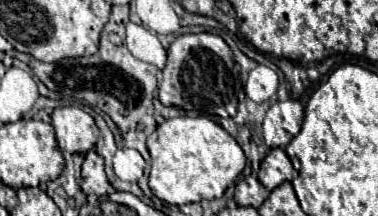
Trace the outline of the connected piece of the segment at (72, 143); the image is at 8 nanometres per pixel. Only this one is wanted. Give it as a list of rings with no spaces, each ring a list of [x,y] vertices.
[[[57,107],[51,113],[51,125],[55,127],[57,143],[63,153],[87,153],[91,147],[95,147],[95,141],[99,137],[99,129],[93,117],[79,107]]]

